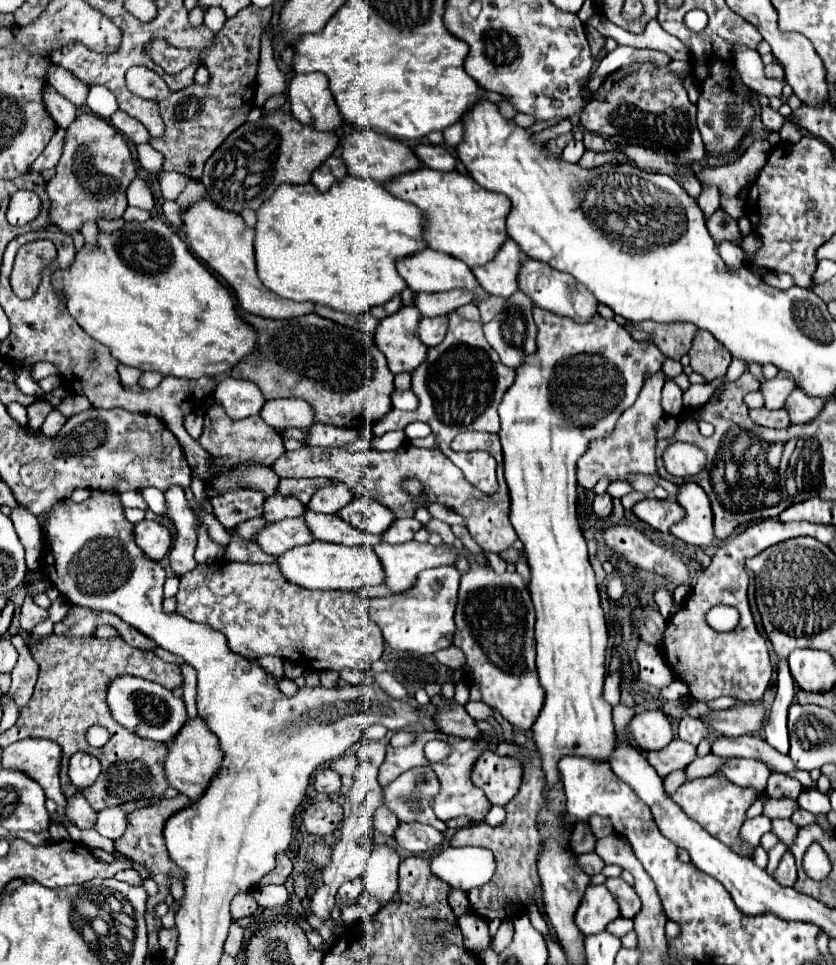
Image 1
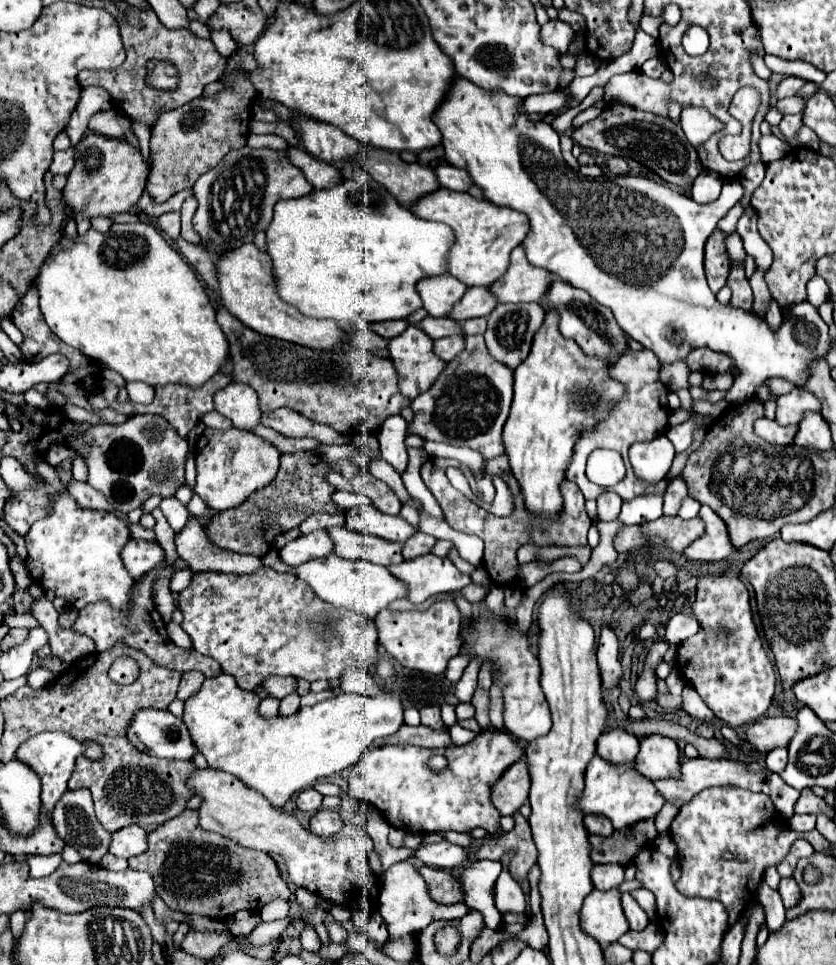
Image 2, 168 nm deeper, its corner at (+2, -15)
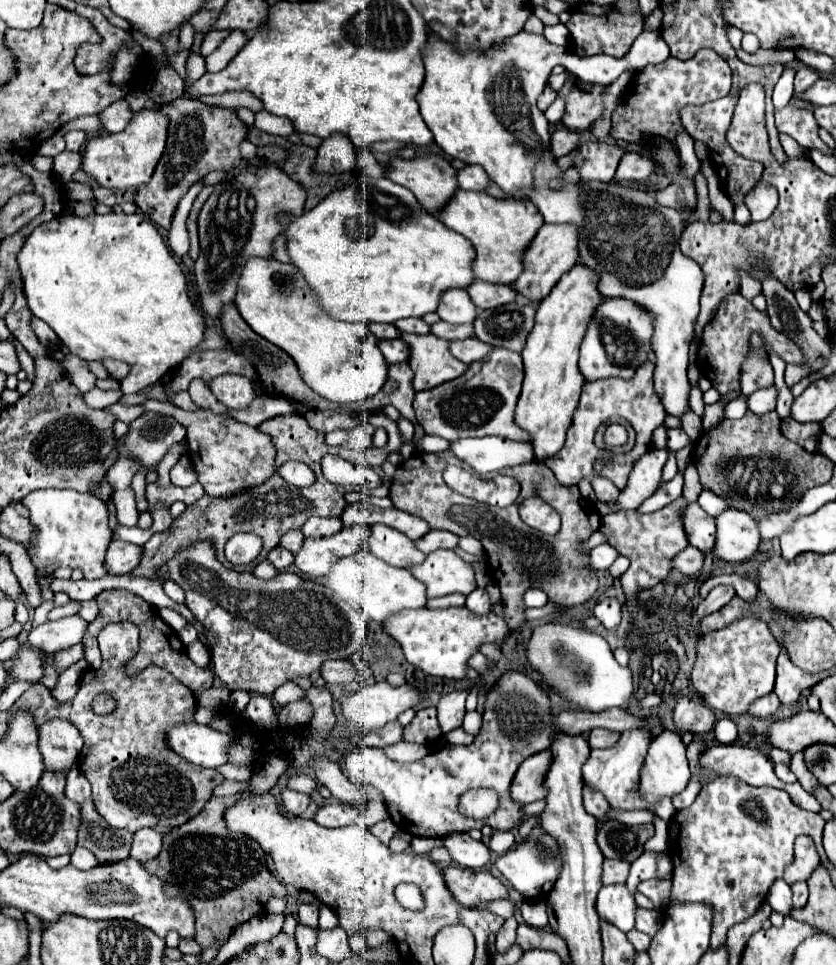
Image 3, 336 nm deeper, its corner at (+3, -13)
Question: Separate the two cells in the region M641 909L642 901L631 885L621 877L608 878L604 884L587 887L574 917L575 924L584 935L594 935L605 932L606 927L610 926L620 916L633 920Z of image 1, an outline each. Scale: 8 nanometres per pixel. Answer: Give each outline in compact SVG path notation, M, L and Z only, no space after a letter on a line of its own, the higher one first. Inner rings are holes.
M621 877L608 878L604 884L617 898L621 917L633 920L635 915L642 909L642 901L635 889Z
M601 884L587 887L574 918L579 930L587 936L605 932L606 927L620 916L617 898Z

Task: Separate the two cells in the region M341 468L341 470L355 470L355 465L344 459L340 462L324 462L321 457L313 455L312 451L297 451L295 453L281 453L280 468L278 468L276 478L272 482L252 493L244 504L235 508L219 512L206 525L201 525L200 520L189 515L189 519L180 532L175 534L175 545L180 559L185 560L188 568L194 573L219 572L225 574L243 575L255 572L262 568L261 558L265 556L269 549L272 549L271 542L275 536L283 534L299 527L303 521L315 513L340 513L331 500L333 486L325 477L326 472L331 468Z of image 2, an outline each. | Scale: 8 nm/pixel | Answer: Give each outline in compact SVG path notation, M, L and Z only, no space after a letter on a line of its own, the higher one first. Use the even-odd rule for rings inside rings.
M312 451L281 453L276 478L269 485L253 492L244 504L219 512L208 519L208 523L204 525L205 532L221 548L258 558L264 557L272 549L271 542L275 536L299 527L307 517L315 513L341 512L333 505L331 495L334 489L325 477L332 467L355 470L355 465L349 459L328 463L313 455Z
M189 515L184 528L175 534L175 545L180 559L185 560L194 573L217 571L243 575L262 568L261 558L232 552L214 544L195 516Z

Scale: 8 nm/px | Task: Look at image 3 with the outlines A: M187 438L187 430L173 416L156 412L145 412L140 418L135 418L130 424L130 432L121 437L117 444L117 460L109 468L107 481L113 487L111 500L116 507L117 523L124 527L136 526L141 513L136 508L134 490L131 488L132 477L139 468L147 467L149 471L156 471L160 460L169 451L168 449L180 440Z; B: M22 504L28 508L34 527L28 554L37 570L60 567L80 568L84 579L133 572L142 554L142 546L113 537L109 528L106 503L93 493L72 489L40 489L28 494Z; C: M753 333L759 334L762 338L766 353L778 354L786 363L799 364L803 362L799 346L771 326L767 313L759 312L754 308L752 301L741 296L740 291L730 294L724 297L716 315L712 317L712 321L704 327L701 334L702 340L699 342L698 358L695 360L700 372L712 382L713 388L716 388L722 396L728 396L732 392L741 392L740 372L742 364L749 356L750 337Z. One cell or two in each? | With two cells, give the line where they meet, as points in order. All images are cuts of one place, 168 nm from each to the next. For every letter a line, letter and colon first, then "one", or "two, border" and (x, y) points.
A: one
B: two, border (113, 537), (107, 545), (104, 557), (104, 567), (107, 574)
C: one

